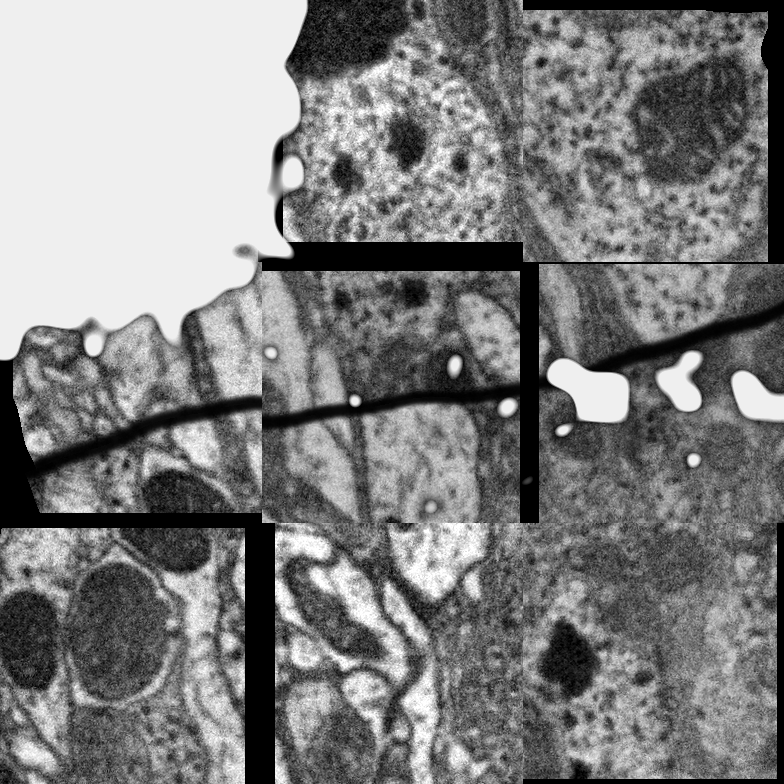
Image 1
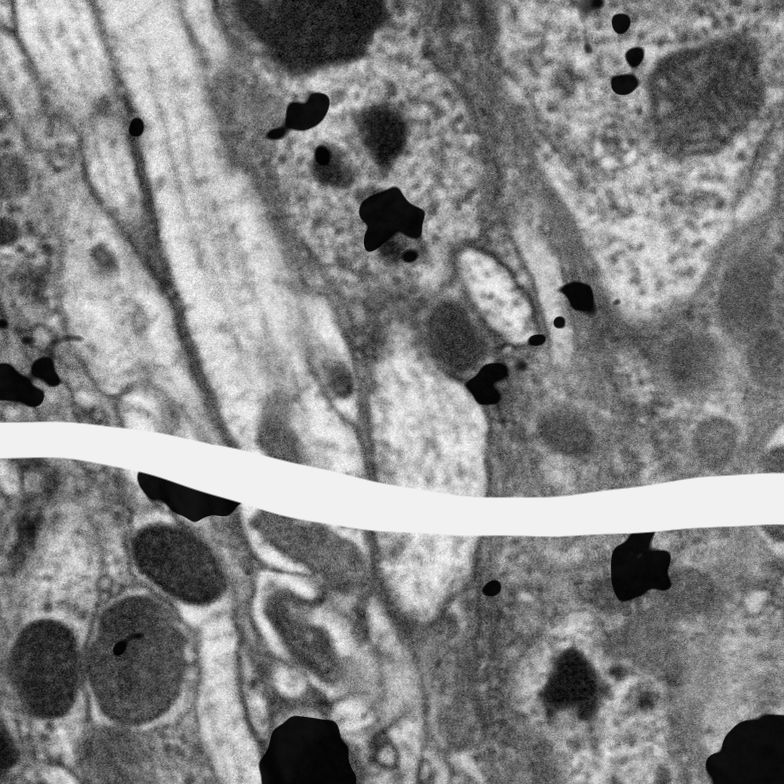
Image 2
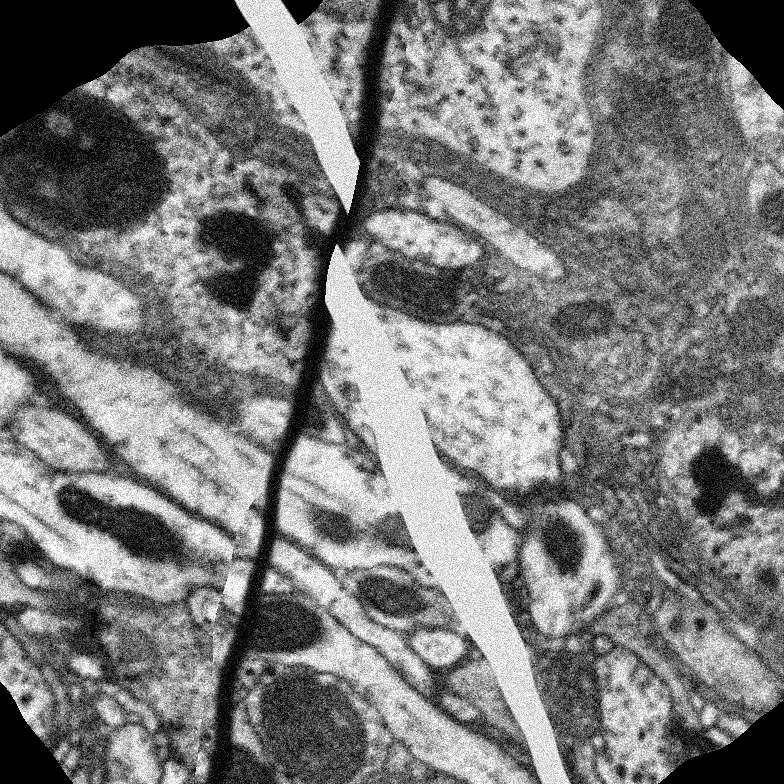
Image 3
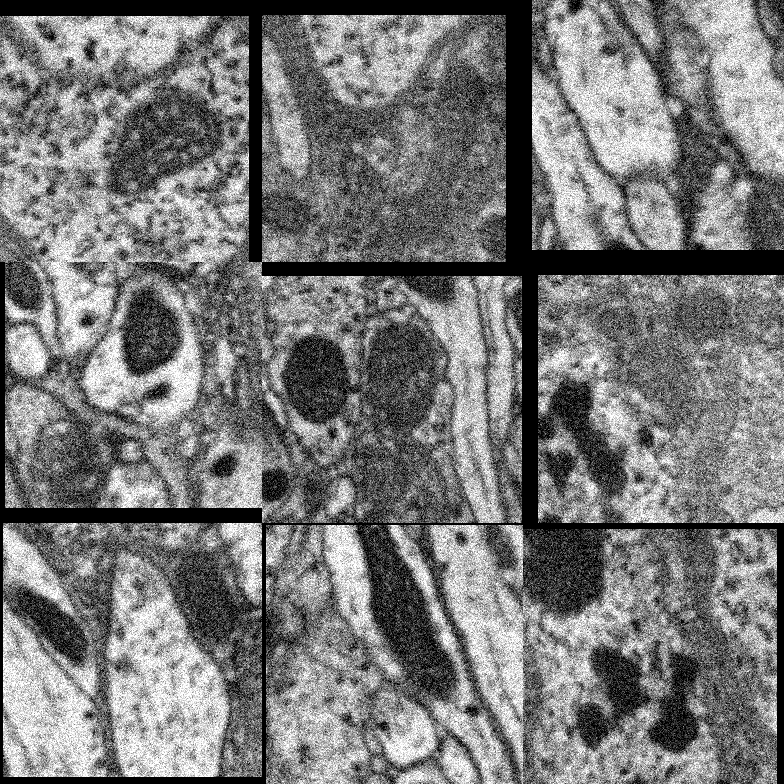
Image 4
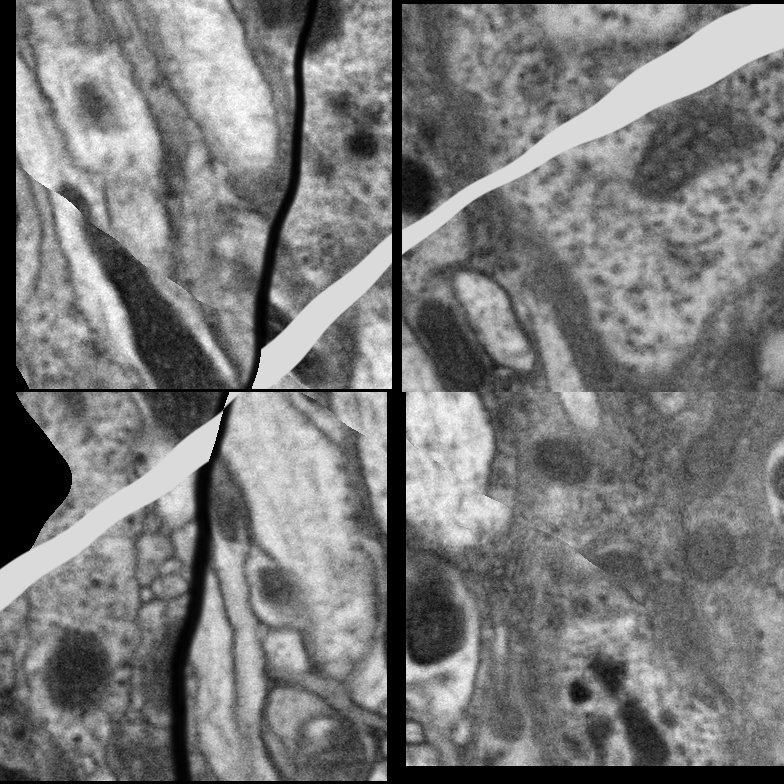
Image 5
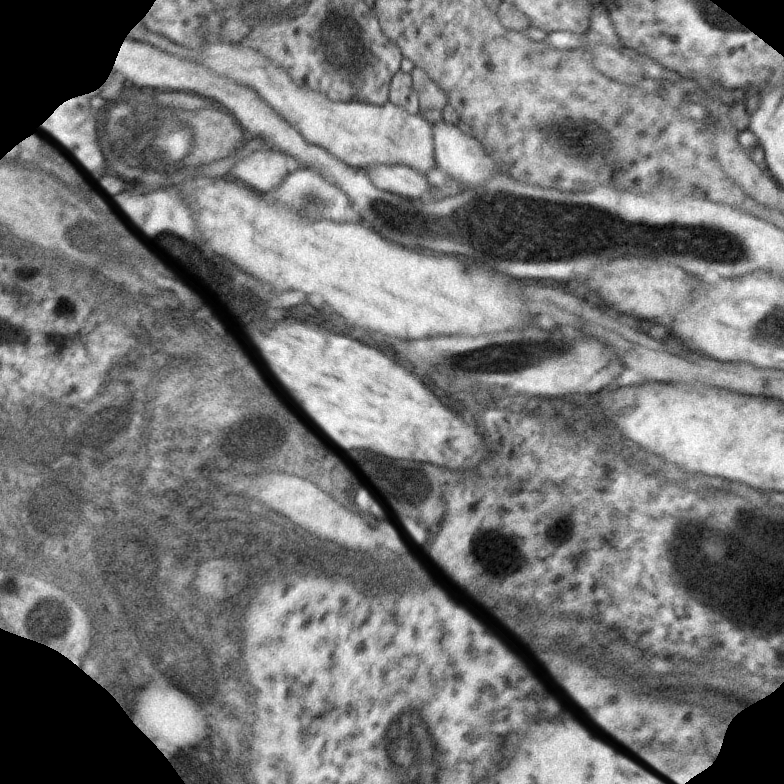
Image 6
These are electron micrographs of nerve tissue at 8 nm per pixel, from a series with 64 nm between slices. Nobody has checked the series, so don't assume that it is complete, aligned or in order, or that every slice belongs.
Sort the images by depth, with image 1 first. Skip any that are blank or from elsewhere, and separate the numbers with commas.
1, 2, 3, 4, 5, 6

